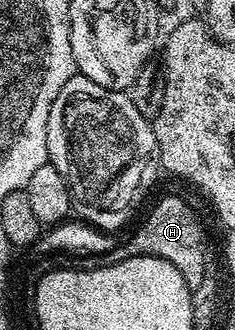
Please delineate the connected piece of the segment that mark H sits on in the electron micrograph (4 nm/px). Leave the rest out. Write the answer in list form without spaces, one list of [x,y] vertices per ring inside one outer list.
[[[161,198],[153,206],[153,211],[145,218],[145,223],[126,240],[117,244],[113,250],[103,252],[91,252],[90,254],[78,253],[53,253],[43,258],[46,267],[54,270],[94,270],[95,268],[111,268],[111,264],[119,264],[123,260],[127,260],[131,256],[155,256],[167,260],[171,264],[175,264],[175,268],[179,268],[179,272],[183,276],[183,280],[190,288],[194,288],[202,283],[203,276],[210,269],[209,254],[205,251],[205,230],[201,227],[201,218],[184,202],[181,198]]]

